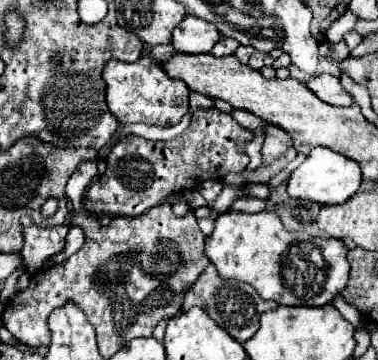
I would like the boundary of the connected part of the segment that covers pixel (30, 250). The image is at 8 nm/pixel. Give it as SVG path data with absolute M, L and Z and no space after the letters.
M29 216L21 218L21 224L25 236L25 246L21 250L21 256L25 258L25 262L29 262L29 272L37 272L45 260L63 252L69 226L63 224L55 228L39 228L33 226Z

